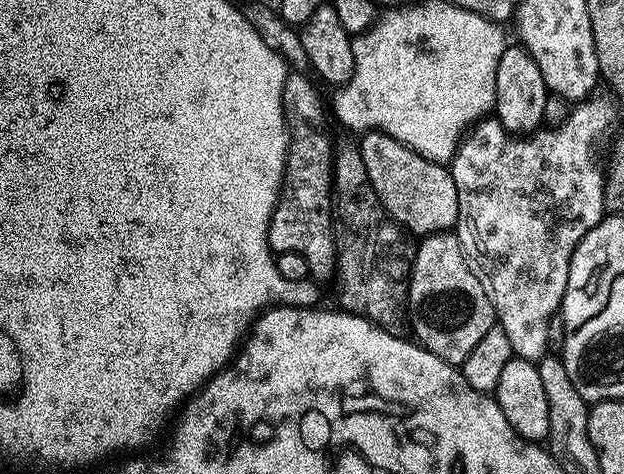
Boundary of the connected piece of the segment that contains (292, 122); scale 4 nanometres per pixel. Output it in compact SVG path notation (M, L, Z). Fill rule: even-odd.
M290 73L282 84L282 112L286 115L288 132L286 168L278 203L270 218L268 237L271 251L299 251L304 261L308 261L310 275L315 280L333 280L336 252L332 222L332 139L322 132L326 127L322 101L306 78L302 73Z

